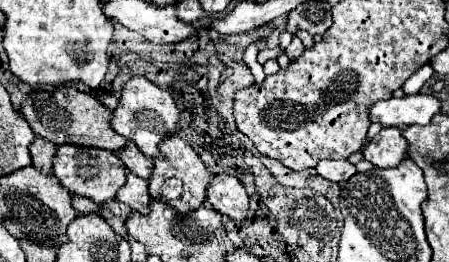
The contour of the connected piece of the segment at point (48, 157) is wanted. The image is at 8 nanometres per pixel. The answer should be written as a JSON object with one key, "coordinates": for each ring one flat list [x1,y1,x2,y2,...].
{"coordinates":[[35,138,33,144,29,146,29,152,31,152,31,158,33,158,33,166,39,172,43,172,43,174,53,172,53,158,55,158,55,152,57,152,55,144,49,144,47,140]]}

